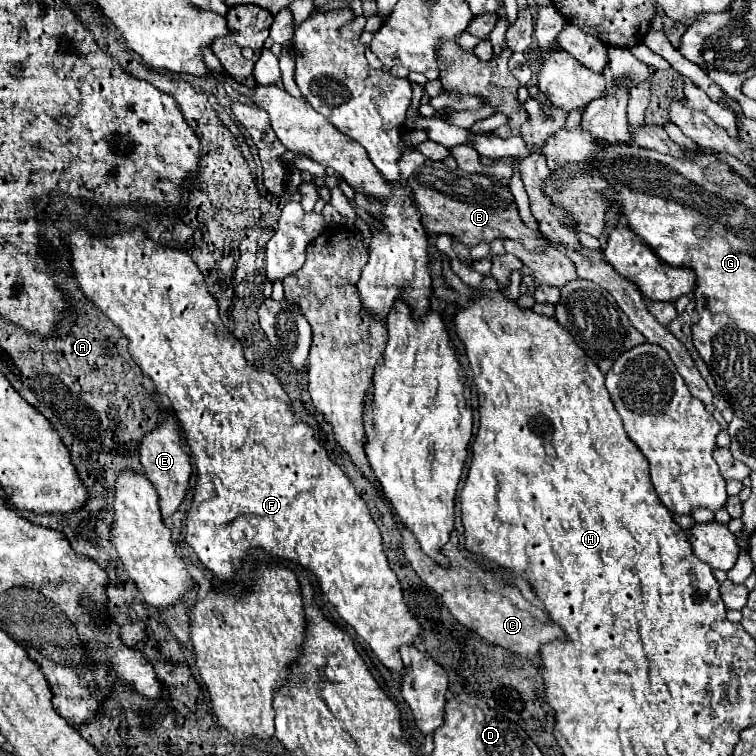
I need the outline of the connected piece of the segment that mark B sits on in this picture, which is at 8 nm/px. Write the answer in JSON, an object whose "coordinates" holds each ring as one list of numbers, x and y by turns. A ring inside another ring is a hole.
{"coordinates":[[404,151,398,159,400,179,412,191,412,203,422,215,422,225,428,235,450,235,468,247,480,241,514,239,528,251,544,251,546,237,538,229,528,229,518,217,518,207,508,187,494,187,484,175,464,173,462,169,450,169,442,161,432,161,420,151]]}

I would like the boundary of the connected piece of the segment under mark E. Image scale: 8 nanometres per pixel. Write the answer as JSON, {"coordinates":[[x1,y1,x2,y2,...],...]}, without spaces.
{"coordinates":[[168,415,166,421,160,427,156,427,152,433,148,433,142,439,142,445,140,445,140,463,142,463,144,475,150,479,150,483,158,491,160,511,162,511,162,517,166,521,180,507,180,503,182,503,182,499,186,495,186,489,188,489,190,473,192,473,190,457,188,457,188,453,186,453,186,449,182,445,180,425,178,425,178,421,172,415]]}

